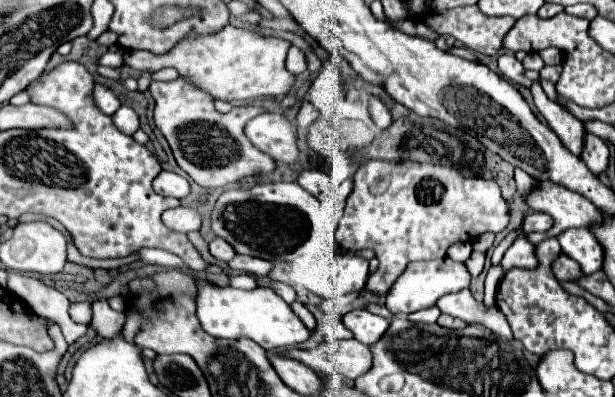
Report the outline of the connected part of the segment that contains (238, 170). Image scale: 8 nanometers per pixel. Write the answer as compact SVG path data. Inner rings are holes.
M179 76L177 80L171 80L171 82L151 82L149 92L151 92L153 100L155 100L155 110L153 110L155 126L167 138L179 168L185 170L199 186L203 186L203 188L223 188L223 186L233 184L233 182L237 182L237 180L241 180L245 176L253 176L253 174L261 174L261 172L271 172L275 168L273 158L267 156L265 152L257 150L249 142L245 132L243 132L245 124L253 116L263 114L265 108L261 108L261 106L235 106L231 112L221 114L213 106L213 96L209 96L209 92L203 92L199 86L191 84L183 76Z

